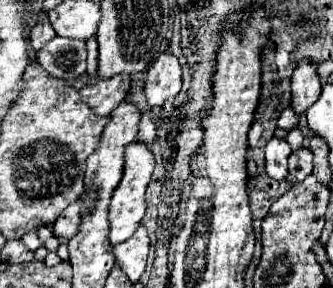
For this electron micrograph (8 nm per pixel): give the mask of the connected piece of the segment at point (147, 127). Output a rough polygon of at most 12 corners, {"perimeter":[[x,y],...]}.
{"perimeter":[[142,114],[138,140],[152,144],[156,140],[156,124]]}

